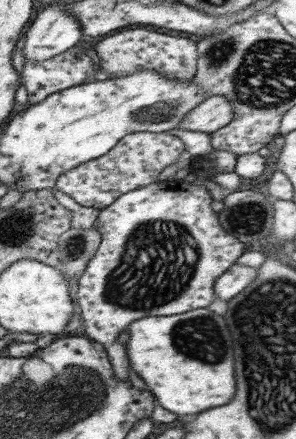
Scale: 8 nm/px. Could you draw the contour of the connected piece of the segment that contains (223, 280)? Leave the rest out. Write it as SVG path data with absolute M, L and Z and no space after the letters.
M233 263L213 280L213 295L219 300L228 301L235 294L239 294L243 288L249 286L249 282L255 276L257 276L255 267Z

